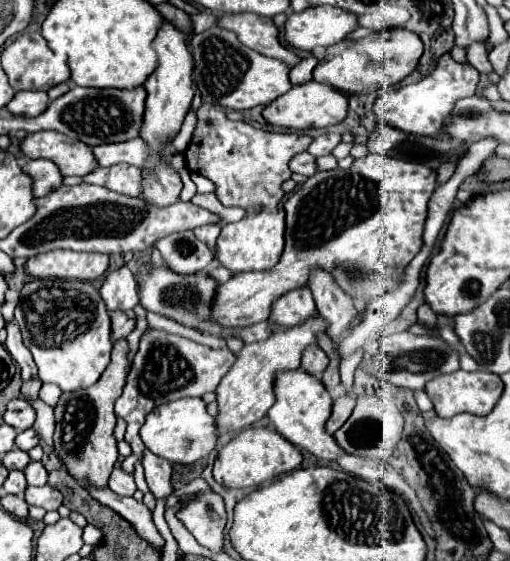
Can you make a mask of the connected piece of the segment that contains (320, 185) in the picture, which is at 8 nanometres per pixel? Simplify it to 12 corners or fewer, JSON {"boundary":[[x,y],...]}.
{"boundary":[[378,153],[284,203],[268,271],[218,285],[210,321],[266,321],[312,265],[384,295],[424,245],[438,173]]}

